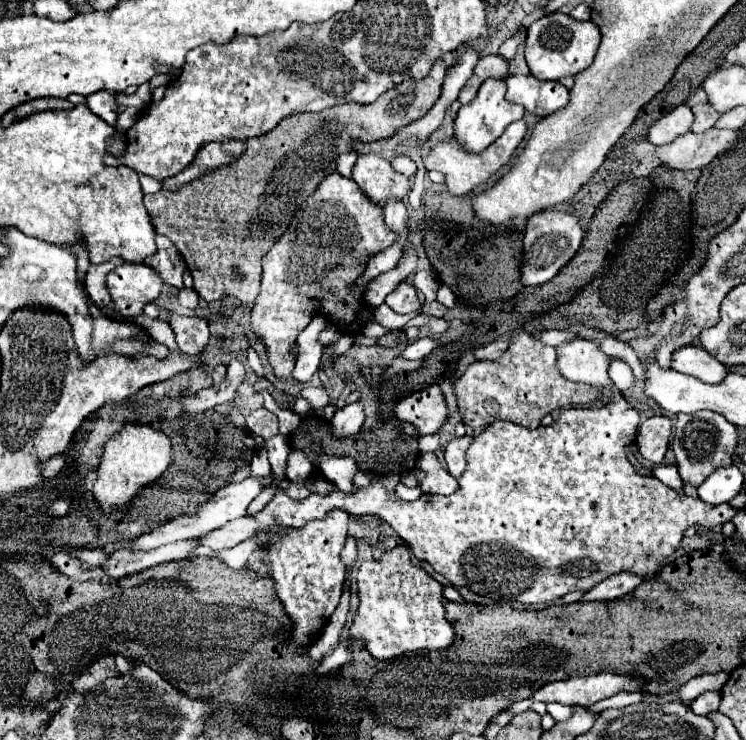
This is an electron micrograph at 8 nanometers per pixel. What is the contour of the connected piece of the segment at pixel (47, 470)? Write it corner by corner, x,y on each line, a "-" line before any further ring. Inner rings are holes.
56,456
56,458
52,458
52,460
48,460
48,462
44,462
42,464
42,474
44,474
44,478
56,478
62,470
64,470
64,464
66,464
66,456

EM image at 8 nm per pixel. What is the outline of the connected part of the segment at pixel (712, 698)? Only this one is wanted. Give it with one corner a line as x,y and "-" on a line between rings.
704,692
690,704
690,708
694,714
706,716
706,714
714,712
718,708
718,704
720,704
720,692

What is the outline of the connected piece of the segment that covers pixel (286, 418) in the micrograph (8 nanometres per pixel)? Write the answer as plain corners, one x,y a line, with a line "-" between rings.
274,409
273,413
277,416
279,422
279,433
288,436
299,425
302,418
291,410

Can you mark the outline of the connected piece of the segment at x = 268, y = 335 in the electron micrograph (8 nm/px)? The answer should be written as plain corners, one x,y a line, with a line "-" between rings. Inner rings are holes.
334,172
322,180
320,190
316,190
306,200
304,210
296,212
292,228
288,228
288,232
270,248
270,252
262,260
262,286
260,296
256,298
256,304
252,308
250,326
258,342
264,344
268,364
272,366
272,372
278,380
286,382
292,376
292,368
296,362
292,346
296,344
296,336
312,322
314,316
322,314
342,334
356,334
362,330
366,322
366,304
362,296
352,294
350,288
356,282
356,278
360,278
366,270
362,258
390,248
392,244
396,244
396,240
398,234
390,230
384,222
384,208
374,204
352,178
344,178
338,172
-
314,300
320,302
318,310
310,308
310,302

